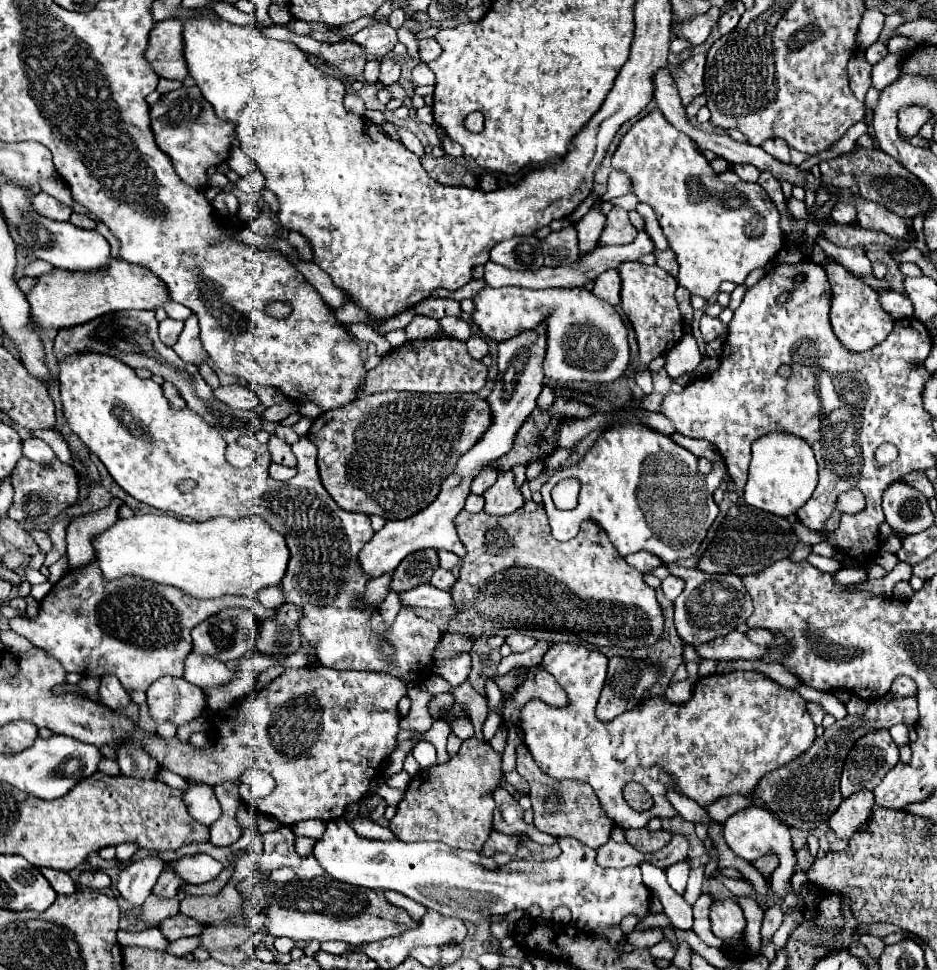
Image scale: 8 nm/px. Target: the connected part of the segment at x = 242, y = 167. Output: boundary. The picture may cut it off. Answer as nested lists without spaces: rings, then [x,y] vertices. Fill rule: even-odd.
[[[235,145],[235,147],[231,149],[231,155],[229,155],[227,165],[229,165],[233,171],[237,171],[241,177],[247,175],[247,173],[253,169],[251,157],[249,157],[247,153],[243,153],[243,149],[241,149],[239,145]]]

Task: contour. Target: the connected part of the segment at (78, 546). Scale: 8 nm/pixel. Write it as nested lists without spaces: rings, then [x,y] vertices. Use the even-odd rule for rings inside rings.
[[[113,499],[109,507],[81,515],[73,519],[67,525],[67,557],[69,557],[69,567],[83,567],[89,563],[95,553],[91,551],[91,537],[97,535],[99,531],[109,529],[117,519],[117,509],[121,507],[123,501]]]

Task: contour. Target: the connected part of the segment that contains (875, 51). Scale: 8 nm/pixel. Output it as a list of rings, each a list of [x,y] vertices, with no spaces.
[[[881,41],[873,43],[873,45],[865,51],[865,57],[867,57],[867,61],[869,61],[871,65],[875,65],[877,61],[881,61],[885,55],[887,55],[887,45],[881,43]]]

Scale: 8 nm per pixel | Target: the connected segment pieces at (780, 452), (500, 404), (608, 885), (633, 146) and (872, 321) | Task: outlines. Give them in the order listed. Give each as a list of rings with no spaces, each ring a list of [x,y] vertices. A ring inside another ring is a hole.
[[[767,433],[753,443],[753,457],[743,499],[747,505],[767,513],[789,517],[803,507],[817,485],[817,463],[813,449],[801,437],[791,433]]]
[[[537,329],[537,333],[521,333],[521,337],[515,337],[513,341],[505,341],[499,345],[499,375],[495,379],[495,387],[491,395],[487,397],[487,403],[491,407],[491,425],[481,435],[481,439],[459,457],[453,473],[441,483],[437,499],[427,505],[421,513],[415,513],[413,517],[407,517],[405,521],[387,521],[383,529],[375,531],[375,535],[365,543],[365,547],[357,553],[357,563],[361,571],[367,577],[381,577],[385,573],[391,573],[403,557],[409,553],[421,551],[421,549],[447,549],[459,557],[465,555],[465,547],[461,545],[453,519],[461,513],[467,495],[471,493],[473,479],[481,473],[481,469],[489,467],[493,461],[501,459],[505,453],[511,451],[513,441],[521,425],[527,421],[527,417],[533,413],[535,399],[543,389],[543,369],[541,361],[545,359],[545,329]]]
[[[343,819],[329,821],[327,831],[323,839],[315,845],[313,855],[319,861],[321,869],[343,883],[357,885],[357,887],[369,887],[375,891],[397,891],[407,895],[409,899],[425,905],[427,909],[435,909],[445,917],[461,917],[463,921],[481,921],[489,919],[491,915],[503,915],[511,913],[515,909],[527,911],[531,905],[539,905],[543,915],[537,921],[551,921],[551,911],[559,905],[569,907],[573,913],[571,925],[577,925],[577,929],[589,929],[593,933],[599,933],[615,923],[619,923],[625,915],[637,915],[639,919],[647,913],[647,887],[641,881],[641,869],[639,867],[627,867],[627,869],[601,869],[595,861],[595,851],[587,845],[581,845],[581,841],[573,837],[561,837],[559,839],[561,855],[553,861],[525,861],[525,859],[513,859],[507,865],[497,865],[493,859],[477,853],[477,851],[461,851],[453,849],[445,843],[403,843],[399,839],[391,841],[377,841],[377,839],[365,839],[359,837]]]
[[[659,109],[651,111],[629,129],[629,133],[619,143],[611,165],[631,179],[631,189],[637,199],[651,205],[657,213],[669,249],[675,253],[679,263],[677,283],[689,289],[693,295],[709,299],[719,291],[721,281],[733,281],[741,285],[749,271],[765,267],[783,247],[779,213],[767,193],[757,183],[741,181],[731,169],[715,173],[701,149],[697,149],[697,145],[693,145],[685,133],[677,131],[669,121],[665,121]]]
[[[817,245],[813,247],[811,255],[813,263],[819,263],[825,267],[831,291],[833,291],[833,305],[831,305],[831,325],[837,339],[851,351],[867,351],[879,345],[893,329],[893,317],[885,313],[885,309],[879,303],[877,291],[873,291],[869,285],[865,285],[861,279],[857,279],[853,273],[849,273],[845,267],[841,267],[835,261],[829,261],[829,255],[825,255]]]

